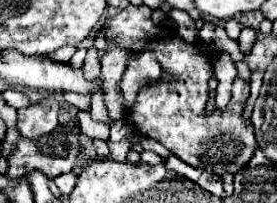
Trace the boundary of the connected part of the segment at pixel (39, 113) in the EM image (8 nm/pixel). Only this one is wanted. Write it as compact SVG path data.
M47 97L27 109L17 111L17 129L25 139L39 139L57 127L57 99Z

